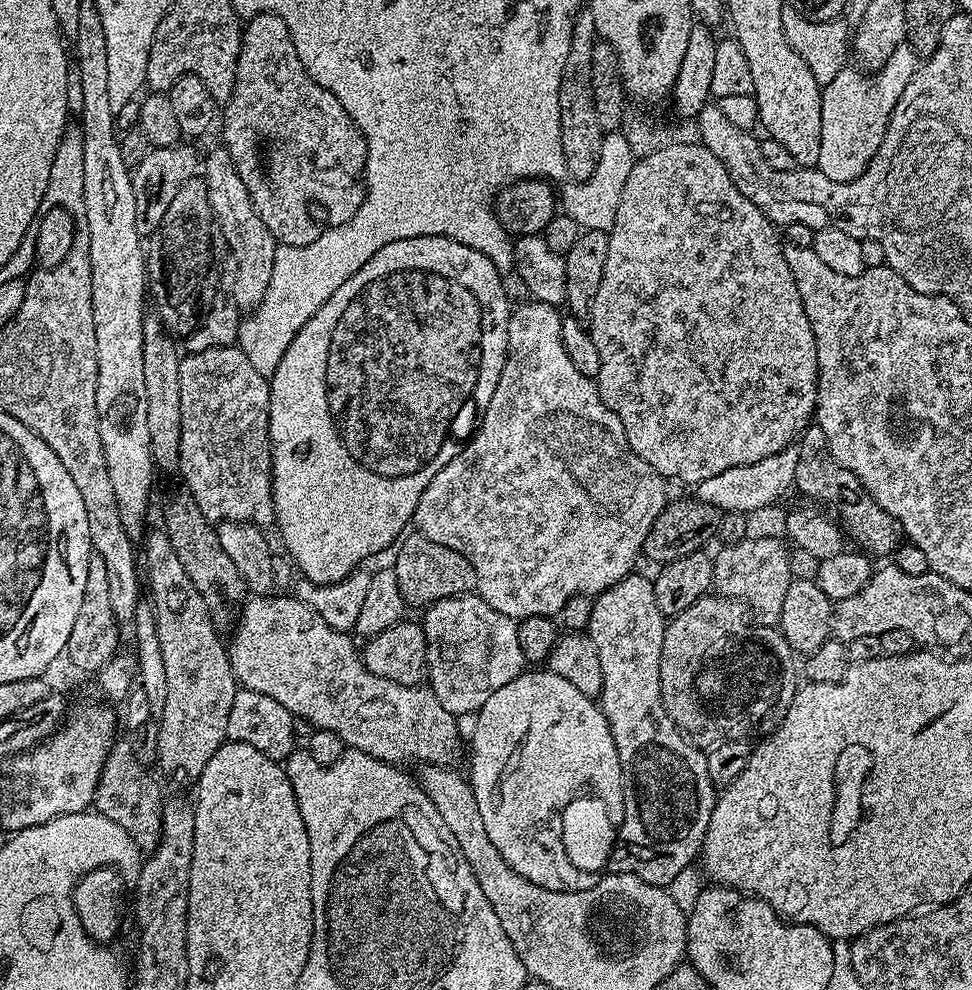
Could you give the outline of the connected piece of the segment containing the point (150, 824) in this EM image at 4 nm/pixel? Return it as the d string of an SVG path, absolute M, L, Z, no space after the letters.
M115 741L103 764L92 803L100 816L122 827L142 852L155 849L161 834L162 795L160 796L160 788L150 774L151 771L147 767L137 762L127 741Z

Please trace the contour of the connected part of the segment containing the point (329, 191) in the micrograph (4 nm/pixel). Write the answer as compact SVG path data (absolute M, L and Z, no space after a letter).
M294 78L290 82L234 82L234 90L222 108L222 124L223 120L222 147L230 154L266 230L270 230L281 245L301 248L317 240L326 230L354 218L366 191L362 177L368 141L350 114L342 110L342 102L338 102L330 90L318 86L314 78Z

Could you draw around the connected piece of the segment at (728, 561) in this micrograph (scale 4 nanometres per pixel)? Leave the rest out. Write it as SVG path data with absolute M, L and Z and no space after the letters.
M756 536L753 540L740 540L714 556L712 565L712 583L715 591L719 595L743 602L751 615L753 612L762 623L772 626L779 625L782 598L786 596L788 585L794 579L792 568L788 565L789 549L785 541L780 540L775 540L772 536Z

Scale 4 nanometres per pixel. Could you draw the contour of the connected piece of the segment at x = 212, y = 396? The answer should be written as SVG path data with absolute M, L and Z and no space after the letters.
M239 346L227 348L211 348L201 352L189 352L180 361L180 393L182 394L182 436L180 442L179 475L184 475L183 487L192 495L194 502L198 502L198 510L206 514L206 518L213 522L239 520L246 524L257 526L271 525L276 518L274 502L272 501L272 444L268 441L268 390L269 381L254 366L250 366L250 358Z

